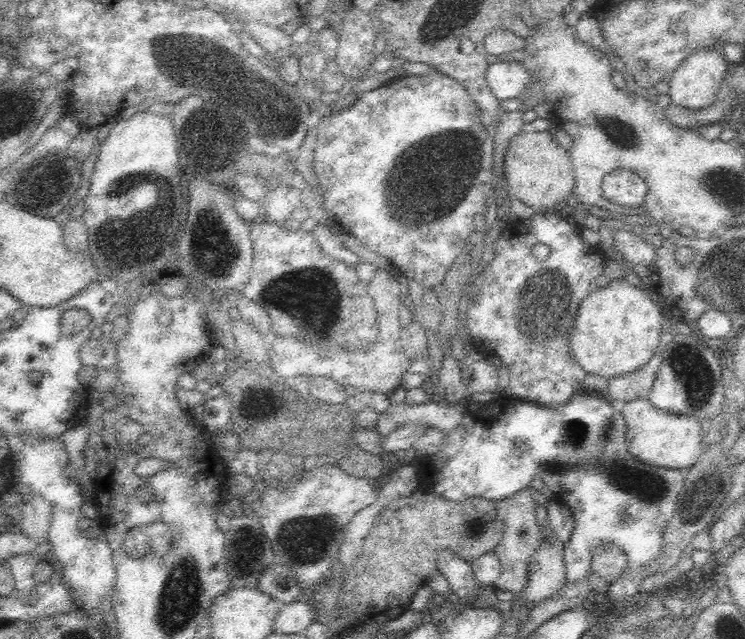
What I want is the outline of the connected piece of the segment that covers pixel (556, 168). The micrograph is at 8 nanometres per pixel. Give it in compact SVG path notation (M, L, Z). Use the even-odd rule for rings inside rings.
M549 131L522 132L511 138L504 154L504 175L508 186L510 186L509 199L520 200L526 206L530 206L535 213L540 214L556 212L556 206L560 208L563 203L572 200L571 195L576 186L575 169L569 152L558 144L555 134Z

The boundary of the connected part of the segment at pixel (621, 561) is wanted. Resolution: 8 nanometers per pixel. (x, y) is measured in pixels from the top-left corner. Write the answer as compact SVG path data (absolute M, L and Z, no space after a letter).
M600 545L592 551L591 571L609 584L621 577L628 565L628 557L620 545Z

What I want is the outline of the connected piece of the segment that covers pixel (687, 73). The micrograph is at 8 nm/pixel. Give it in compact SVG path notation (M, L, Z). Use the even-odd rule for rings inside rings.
M720 49L717 50L718 52L714 52L714 50L712 50L712 52L706 52L706 50L704 50L704 52L692 54L692 56L686 58L682 64L679 64L678 68L676 68L676 70L674 70L674 72L667 78L667 83L670 87L670 90L668 90L668 97L675 106L681 106L690 110L699 111L716 102L717 93L725 81L727 76L727 68L729 66L721 57Z

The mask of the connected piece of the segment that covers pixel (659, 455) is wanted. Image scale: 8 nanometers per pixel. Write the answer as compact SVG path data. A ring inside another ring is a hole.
M649 399L627 402L621 413L626 423L627 449L640 462L685 472L699 461L699 456L703 451L700 444L705 430L702 430L702 426L700 422L696 422L696 418L684 416L684 432L666 432L666 430L658 428L662 424L662 420L666 420L666 414L662 414L662 410L656 408Z

